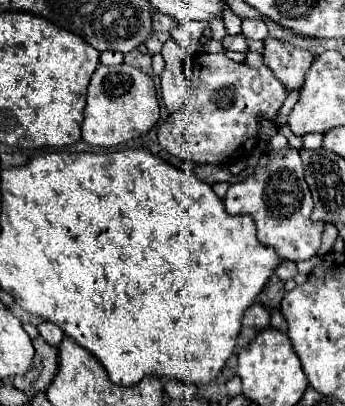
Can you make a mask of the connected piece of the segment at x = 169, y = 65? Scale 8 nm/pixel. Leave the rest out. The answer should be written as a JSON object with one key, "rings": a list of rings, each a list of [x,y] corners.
{"rings":[[[170,38],[162,48],[162,56],[166,60],[166,70],[160,76],[162,78],[162,100],[164,100],[166,110],[172,114],[180,106],[184,106],[186,92],[188,92],[188,82],[184,76],[182,48]]]}

